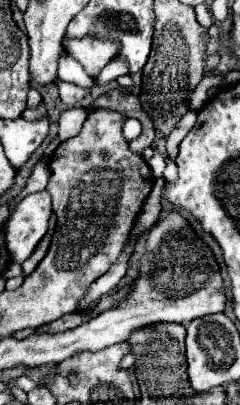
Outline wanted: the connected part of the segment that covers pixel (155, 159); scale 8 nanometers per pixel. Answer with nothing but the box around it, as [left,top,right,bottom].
[147,149,165,177]

